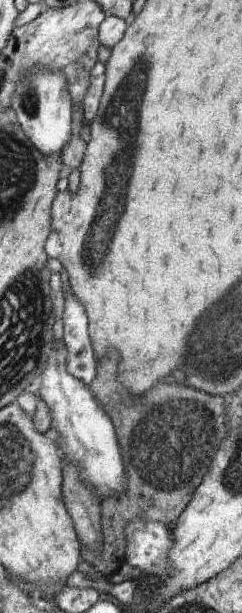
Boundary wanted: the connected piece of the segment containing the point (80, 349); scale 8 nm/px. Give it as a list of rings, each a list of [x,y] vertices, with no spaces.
[[[70,289],[64,299],[63,313],[64,341],[69,350],[69,371],[86,386],[97,374],[96,347],[88,333],[88,313],[86,307],[75,297]]]

